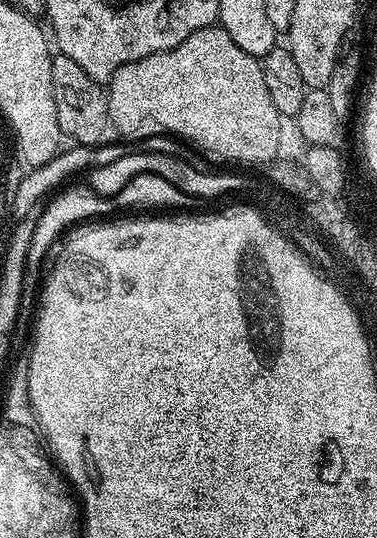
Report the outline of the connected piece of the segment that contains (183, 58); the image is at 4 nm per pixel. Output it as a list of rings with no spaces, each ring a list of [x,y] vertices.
[[[213,24],[186,36],[182,44],[170,48],[166,52],[158,52],[146,56],[142,60],[134,60],[118,72],[106,83],[108,95],[108,120],[113,131],[121,134],[121,139],[148,139],[156,135],[175,136],[185,143],[192,143],[192,128],[208,128],[222,130],[226,124],[236,124],[240,120],[244,126],[244,138],[218,138],[218,148],[202,148],[199,153],[213,163],[223,164],[228,158],[239,161],[261,160],[271,163],[276,155],[276,143],[282,137],[280,122],[282,115],[274,108],[274,100],[270,100],[270,92],[266,89],[266,76],[261,59],[250,56],[230,40],[227,30]]]

